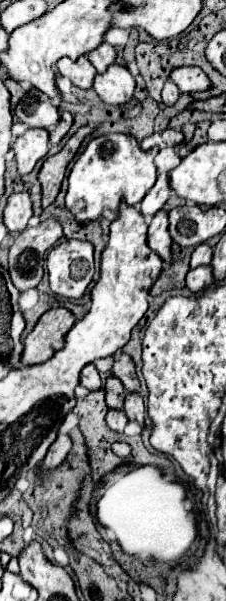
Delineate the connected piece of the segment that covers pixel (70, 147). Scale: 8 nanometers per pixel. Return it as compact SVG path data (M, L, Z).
M89 125L81 127L81 129L65 143L65 147L63 147L57 155L47 157L47 159L43 161L43 167L41 167L41 171L39 171L39 181L41 181L41 191L43 191L43 199L41 199L43 209L49 207L49 205L57 199L59 189L61 189L61 183L63 183L63 179L65 179L65 169L67 169L69 161L75 157L75 153L77 153L77 149L81 147L83 139L85 139L89 133L91 133L91 127L89 127Z

